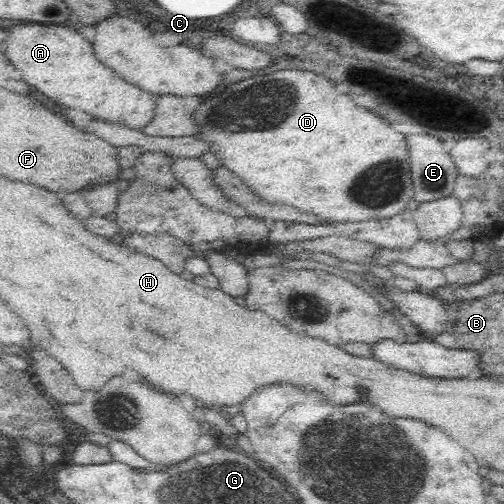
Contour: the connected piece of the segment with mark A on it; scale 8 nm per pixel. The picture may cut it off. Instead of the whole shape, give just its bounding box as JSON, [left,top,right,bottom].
[6,22,155,130]

